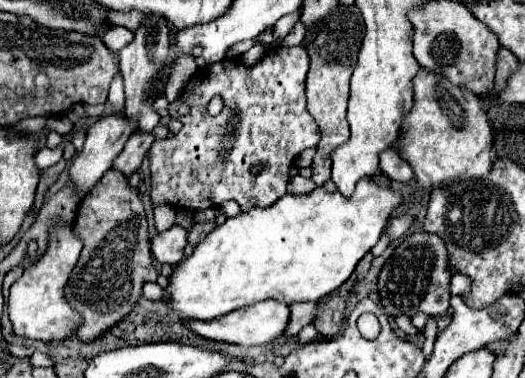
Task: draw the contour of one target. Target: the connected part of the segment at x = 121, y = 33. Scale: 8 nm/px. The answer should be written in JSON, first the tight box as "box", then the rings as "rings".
{"box":[104,26,134,52],"rings":[[[112,26],[106,36],[104,36],[104,42],[110,50],[114,52],[120,52],[122,48],[126,48],[126,44],[130,44],[134,40],[134,32],[128,30],[128,28],[122,28],[122,26]]]}

